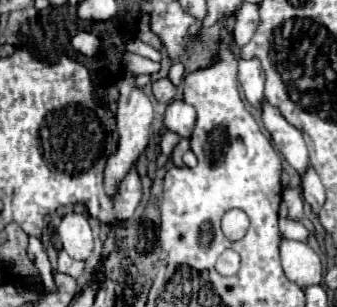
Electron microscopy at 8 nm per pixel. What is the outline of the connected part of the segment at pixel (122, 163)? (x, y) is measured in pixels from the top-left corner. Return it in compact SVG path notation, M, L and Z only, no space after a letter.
M127 72L123 80L117 82L119 88L119 100L117 100L117 132L119 132L119 144L117 150L109 156L105 170L103 170L103 186L107 196L115 196L121 180L133 170L139 162L139 156L145 152L149 144L149 132L151 132L151 120L153 120L153 106L143 90L135 88L133 74Z

